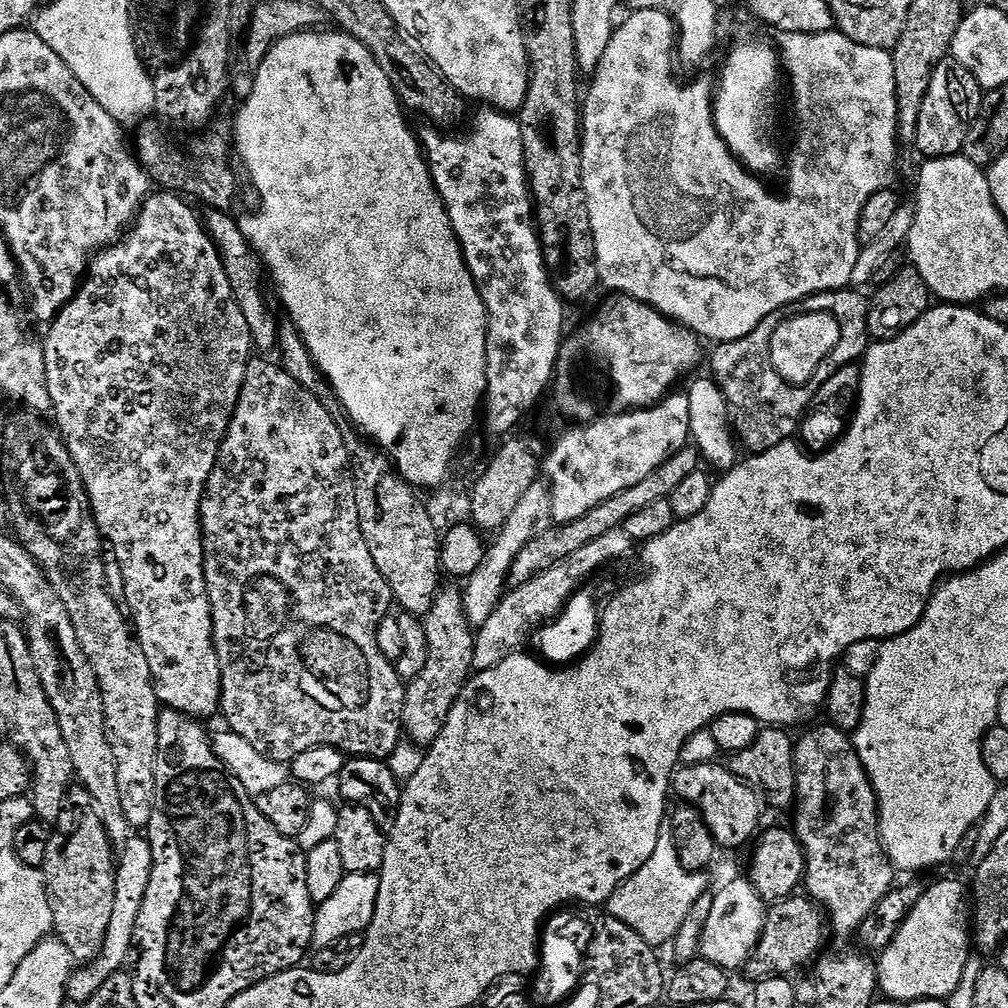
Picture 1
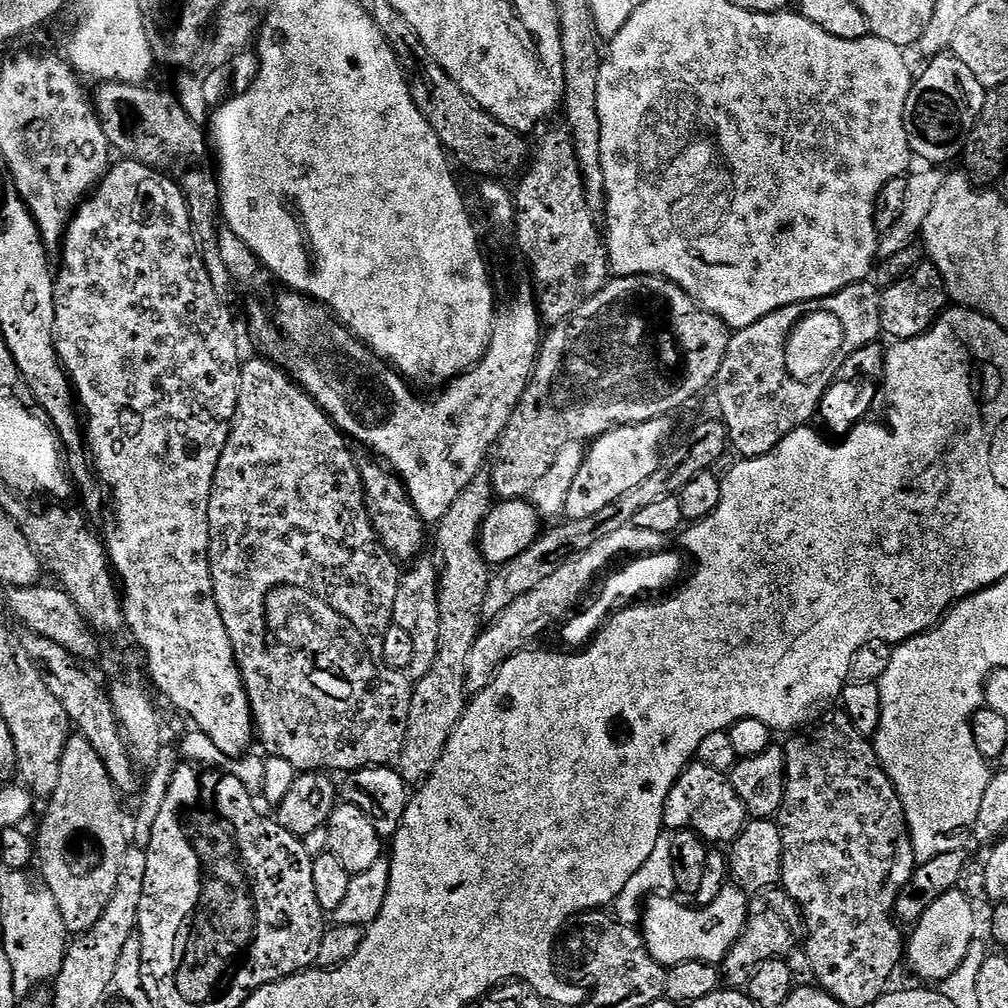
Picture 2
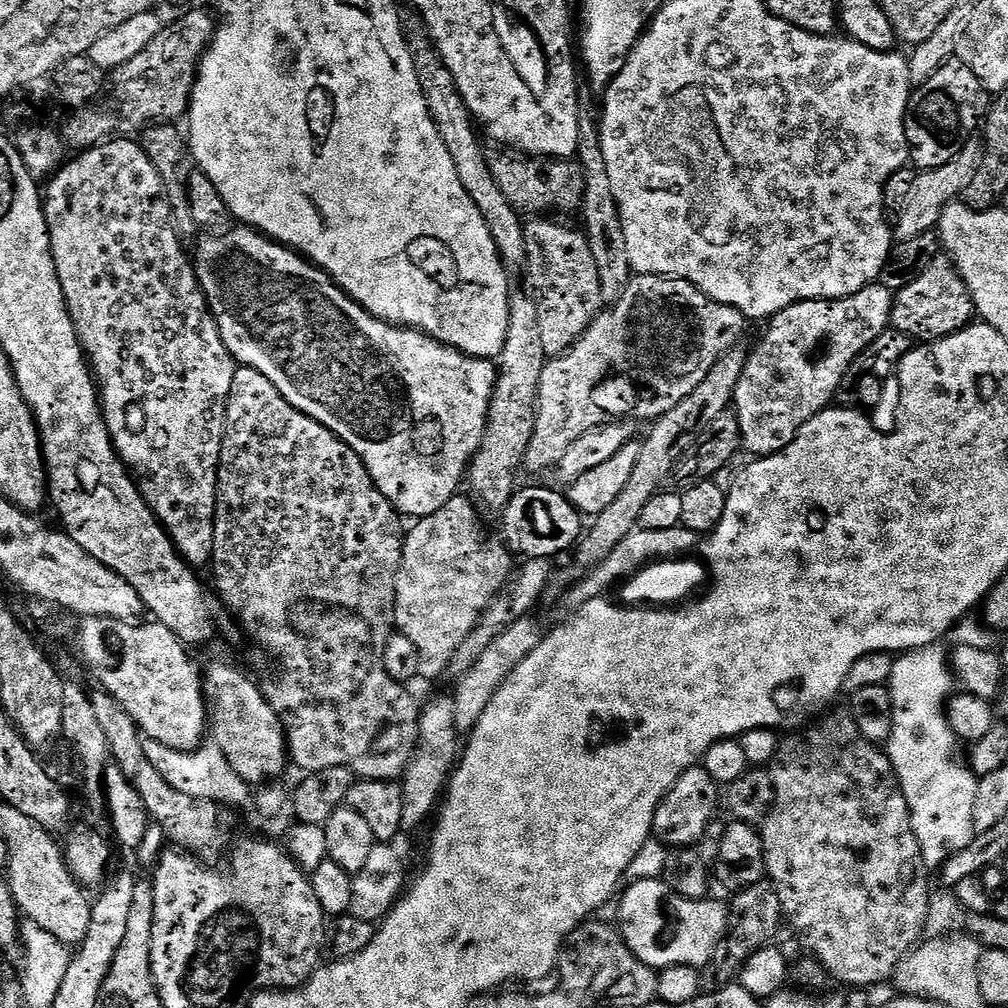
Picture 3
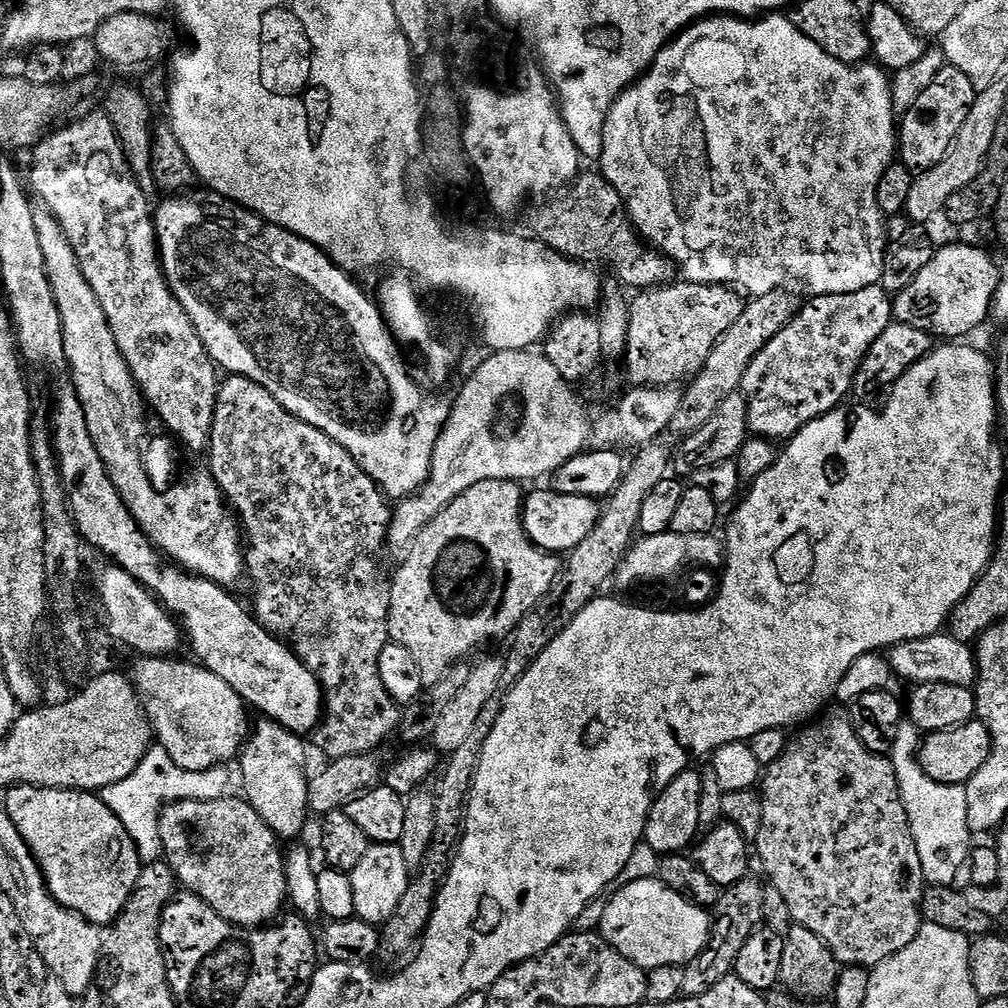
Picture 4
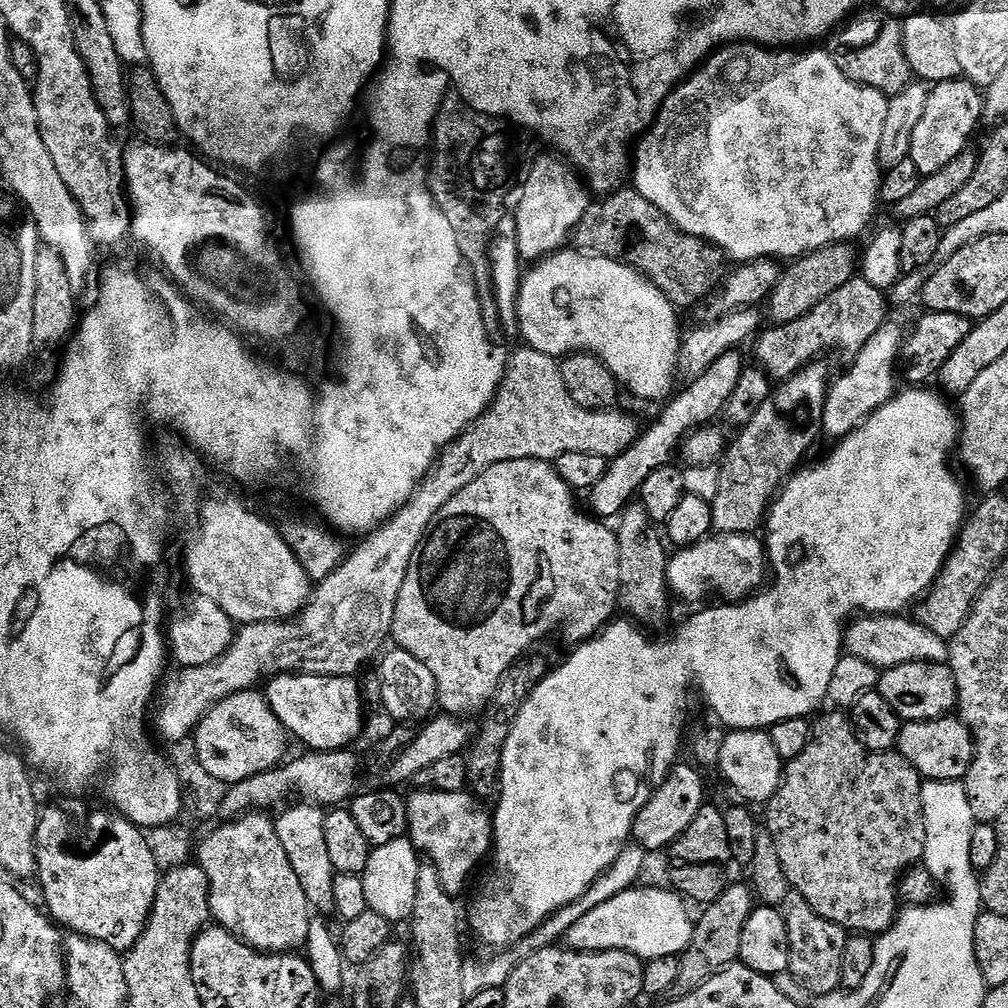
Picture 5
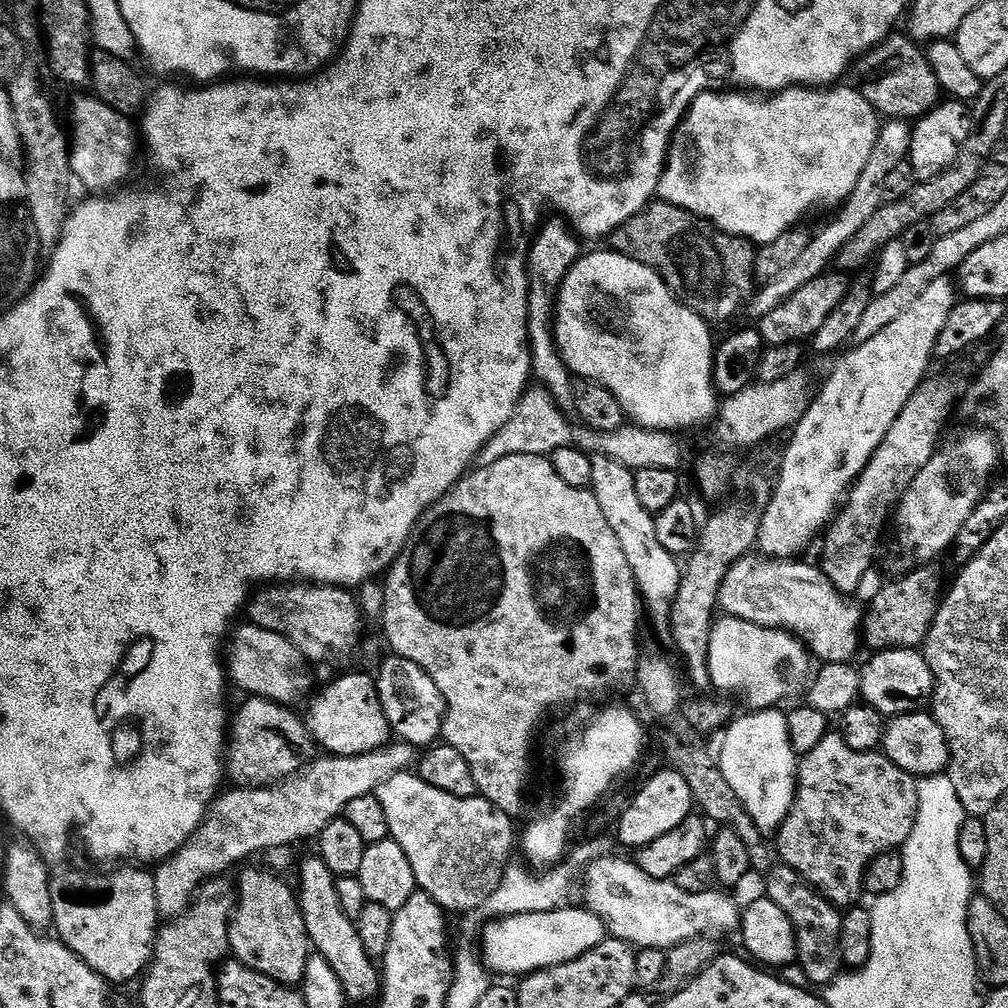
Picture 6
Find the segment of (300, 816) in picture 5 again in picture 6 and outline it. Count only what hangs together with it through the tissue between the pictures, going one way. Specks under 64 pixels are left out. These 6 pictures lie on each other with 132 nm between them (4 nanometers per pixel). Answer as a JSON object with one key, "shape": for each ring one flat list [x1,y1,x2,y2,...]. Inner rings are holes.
{"shape":[[319,854,308,856,300,864,300,888,298,884,298,899,300,901,300,909,302,910,302,918,306,922,306,930,308,937,312,940,312,948,320,953,332,965,334,972,341,980,344,986,344,992,347,999,354,1005,364,1004,367,1000,375,1001,382,991,382,972,378,967,377,961,371,956,366,946,363,945,362,938,359,937,357,921,348,914,344,908,336,889,338,877,332,873,330,866,326,864,323,857]]}

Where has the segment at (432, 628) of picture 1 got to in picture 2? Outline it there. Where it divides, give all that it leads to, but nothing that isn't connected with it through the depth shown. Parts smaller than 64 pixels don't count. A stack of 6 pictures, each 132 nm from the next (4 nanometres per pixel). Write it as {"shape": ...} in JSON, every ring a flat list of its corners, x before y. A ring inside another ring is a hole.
{"shape":[[487,471,475,473,470,486,454,498,454,506,446,510,446,514,435,525,436,544,440,547,440,556,444,559,444,568,438,572,438,587,440,589,440,625,438,626,438,654,426,674,426,678,415,681,410,702,410,718,406,726,406,742,402,746,402,754,398,761,398,771,405,784,419,786,438,766,442,754,446,750,446,742,450,742,450,734,456,728,461,714,466,707,466,658,470,655,470,646,479,638,482,631,482,602,486,602,486,590,490,579,490,565,484,560,480,549,480,531,486,516,494,505,492,482]]}

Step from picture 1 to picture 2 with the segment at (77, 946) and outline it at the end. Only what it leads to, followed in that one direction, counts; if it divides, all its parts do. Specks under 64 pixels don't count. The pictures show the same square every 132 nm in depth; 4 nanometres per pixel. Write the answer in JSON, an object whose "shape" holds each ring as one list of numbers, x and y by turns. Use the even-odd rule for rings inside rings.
{"shape":[[79,734,69,735,62,750,62,766,58,766,58,786,52,796,47,797,48,809,40,820,40,829,34,833,35,859,40,862,40,876,43,887,52,895,58,910,62,914,64,927,72,934,90,931,104,913,104,907,112,900,116,892,120,871,130,847,130,816,120,809,121,793,110,778,98,750,90,746,86,737],[83,836,90,839,84,848,76,852,76,843]]}

